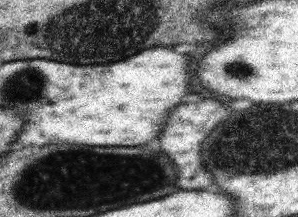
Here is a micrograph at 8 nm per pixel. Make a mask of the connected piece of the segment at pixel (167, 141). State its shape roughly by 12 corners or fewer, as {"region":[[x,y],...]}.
{"region":[[213,99],[179,103],[150,146],[179,190],[212,188],[203,139],[229,115]]}

